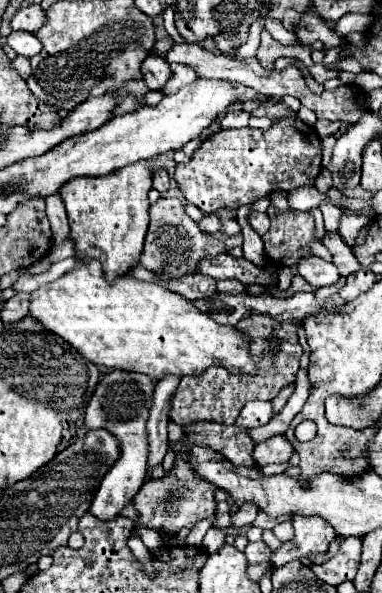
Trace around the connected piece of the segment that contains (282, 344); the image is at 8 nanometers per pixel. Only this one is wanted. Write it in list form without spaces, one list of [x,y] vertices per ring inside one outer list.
[[[254,314],[238,322],[234,328],[250,338],[250,356],[258,366],[258,374],[234,376],[222,366],[210,366],[210,370],[204,370],[198,376],[182,376],[170,408],[170,419],[175,423],[181,426],[196,421],[234,424],[248,400],[272,400],[284,384],[294,382],[298,360],[302,356],[296,322],[274,322],[274,318],[268,318],[268,314]]]

